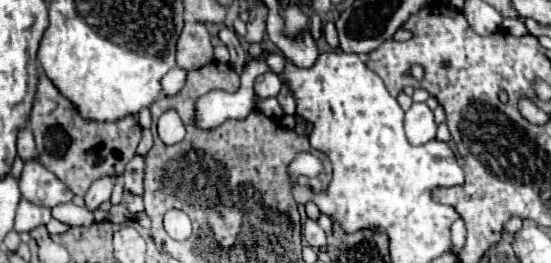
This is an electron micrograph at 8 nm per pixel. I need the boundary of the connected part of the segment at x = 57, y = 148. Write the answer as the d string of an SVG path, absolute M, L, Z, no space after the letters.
M41 74L39 86L29 118L29 128L35 136L39 162L53 172L69 190L77 196L85 196L89 186L105 176L119 178L127 166L127 162L135 156L137 144L141 140L141 126L135 116L121 118L117 122L93 122L83 120L75 106L59 94L53 82Z

